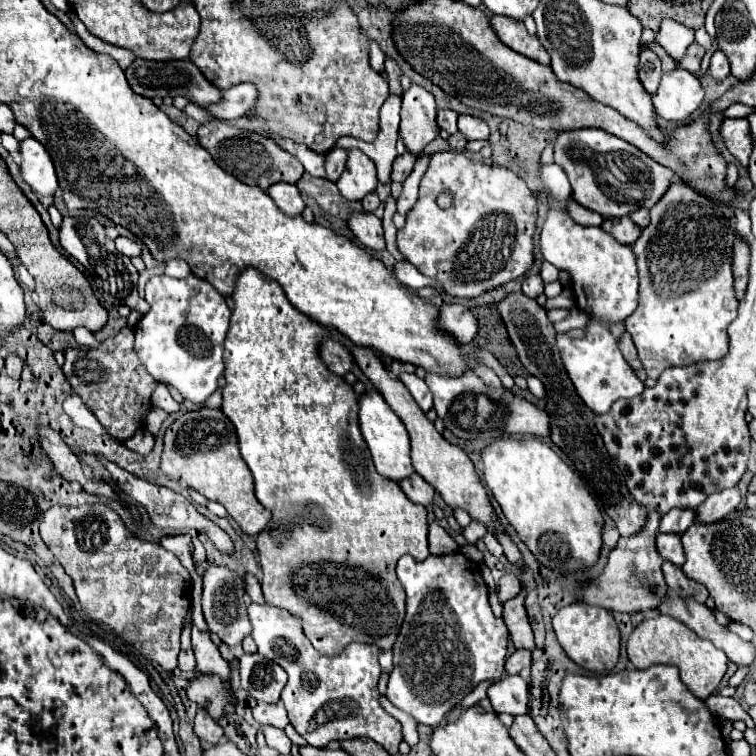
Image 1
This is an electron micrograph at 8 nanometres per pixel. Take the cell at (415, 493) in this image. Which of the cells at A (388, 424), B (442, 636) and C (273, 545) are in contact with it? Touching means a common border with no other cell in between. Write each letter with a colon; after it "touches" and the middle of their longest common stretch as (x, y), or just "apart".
A: touches (405, 476)
B: apart
C: touches (409, 496)

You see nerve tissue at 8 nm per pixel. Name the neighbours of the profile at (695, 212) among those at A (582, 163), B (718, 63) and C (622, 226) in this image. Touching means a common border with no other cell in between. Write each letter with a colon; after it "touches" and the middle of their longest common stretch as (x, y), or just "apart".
A: touches (662, 196)
B: apart
C: touches (638, 237)

